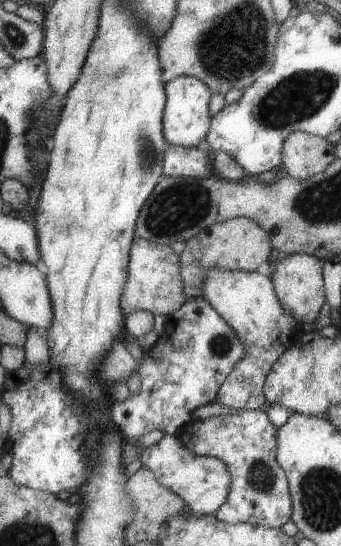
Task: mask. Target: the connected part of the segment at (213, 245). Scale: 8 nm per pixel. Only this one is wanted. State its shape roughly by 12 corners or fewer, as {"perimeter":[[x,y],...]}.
{"perimeter":[[234,217],[191,235],[179,255],[183,293],[203,296],[207,270],[250,272],[270,235]]}

